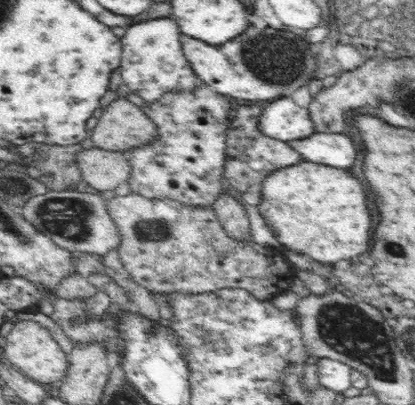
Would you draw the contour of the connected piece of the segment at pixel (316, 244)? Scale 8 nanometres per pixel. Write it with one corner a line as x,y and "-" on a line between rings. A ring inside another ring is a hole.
303,161
270,174
264,179
262,187
262,202
257,208
275,233
282,249
308,255
312,263
315,261
321,265
334,264
341,259
356,260
358,255
371,247
373,215
369,209
369,197
363,183
349,171

